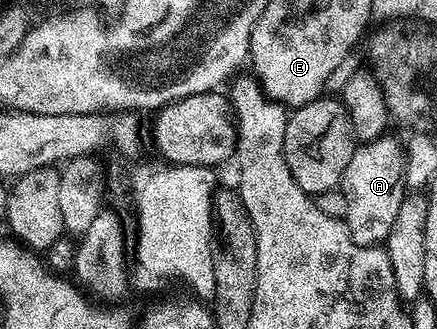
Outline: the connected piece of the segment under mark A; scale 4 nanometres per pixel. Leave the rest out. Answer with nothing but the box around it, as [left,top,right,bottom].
[343,136,407,246]

